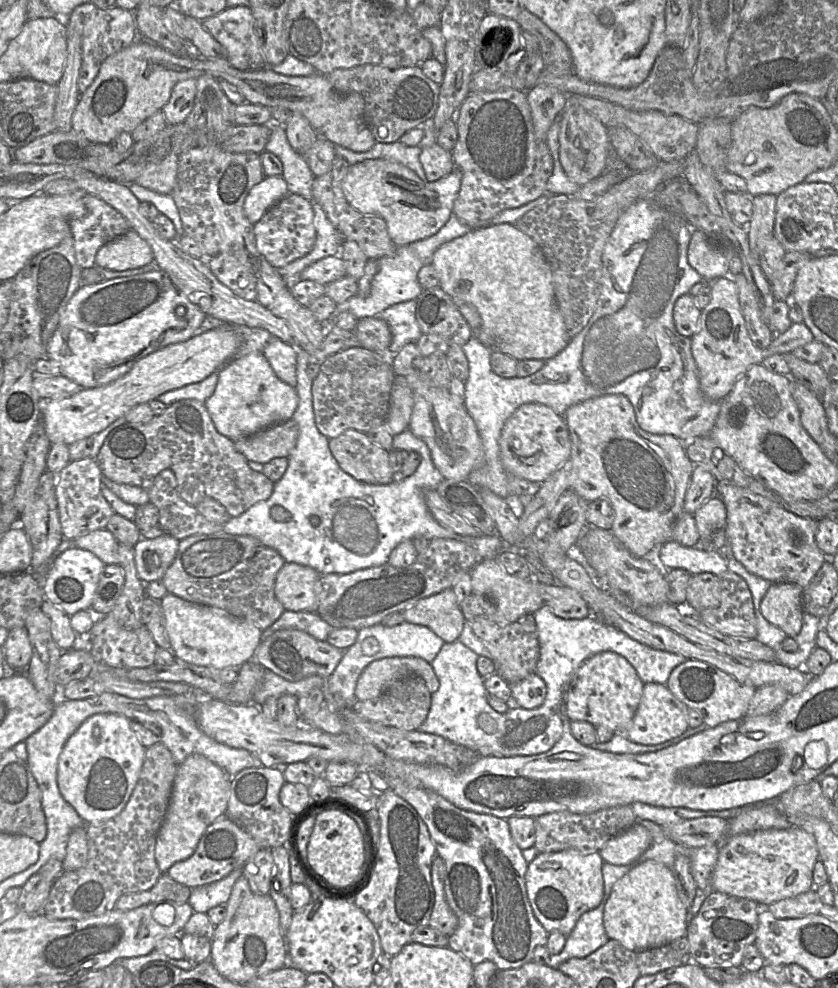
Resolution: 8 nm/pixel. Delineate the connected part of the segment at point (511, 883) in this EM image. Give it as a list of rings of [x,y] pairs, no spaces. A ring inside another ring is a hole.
[[[383,778],[387,782],[391,791],[393,791],[396,795],[407,801],[415,808],[415,810],[427,826],[429,835],[435,844],[437,856],[439,856],[445,863],[445,897],[448,905],[458,918],[458,927],[455,932],[449,937],[448,947],[453,951],[465,956],[474,966],[483,961],[490,961],[496,965],[499,971],[519,968],[522,965],[531,962],[533,959],[535,948],[537,946],[546,946],[549,933],[545,930],[545,928],[541,925],[541,923],[537,920],[533,913],[531,904],[527,896],[525,885],[525,874],[527,871],[528,863],[523,857],[522,850],[517,846],[511,836],[508,821],[493,815],[480,814],[473,811],[460,809],[442,796],[436,794],[435,792],[423,788],[412,787],[399,778]]]

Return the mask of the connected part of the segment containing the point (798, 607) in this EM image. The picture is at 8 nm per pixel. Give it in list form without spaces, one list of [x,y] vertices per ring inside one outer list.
[[[773,583],[761,601],[761,612],[768,622],[796,637],[802,628],[803,588],[794,583]]]

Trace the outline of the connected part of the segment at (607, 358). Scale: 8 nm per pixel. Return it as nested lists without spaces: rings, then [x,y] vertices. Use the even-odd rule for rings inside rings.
[[[651,196],[631,204],[618,219],[604,246],[601,290],[594,314],[566,348],[546,360],[544,366],[533,375],[524,378],[500,377],[491,368],[492,352],[478,339],[472,336],[462,346],[469,365],[464,404],[477,426],[484,450],[483,464],[467,478],[470,484],[489,489],[504,499],[509,495],[530,499],[539,491],[541,483],[509,475],[500,458],[499,438],[502,428],[515,410],[526,403],[548,406],[563,416],[574,404],[606,395],[622,394],[631,402],[638,425],[647,433],[672,435],[683,443],[709,435],[717,420],[720,402],[712,401],[702,393],[692,356],[691,338],[677,332],[673,319],[677,299],[688,294],[696,283],[704,281],[688,262],[687,252],[692,233],[693,229],[681,214],[660,207]]]

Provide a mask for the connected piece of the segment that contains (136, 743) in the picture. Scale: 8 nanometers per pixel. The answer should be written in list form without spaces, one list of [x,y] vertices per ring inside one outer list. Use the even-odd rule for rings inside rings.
[[[114,713],[94,714],[69,737],[60,754],[57,774],[60,793],[85,824],[106,822],[117,816],[130,799],[145,753],[146,747],[127,717]]]

